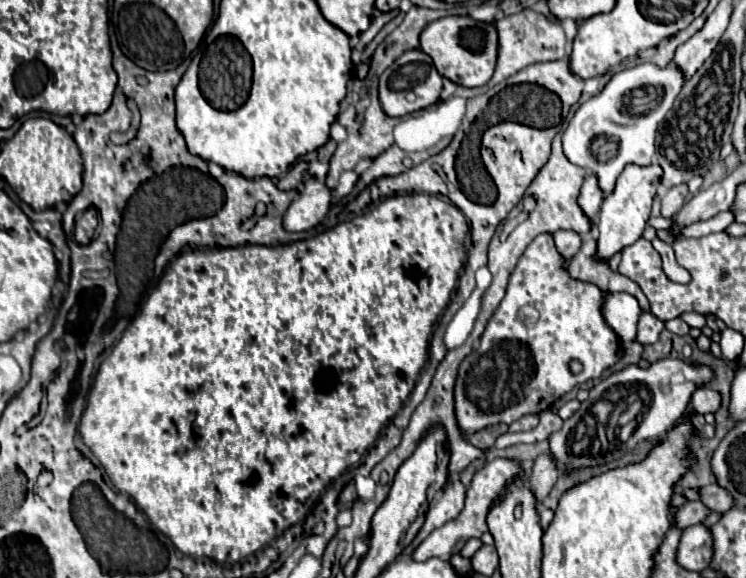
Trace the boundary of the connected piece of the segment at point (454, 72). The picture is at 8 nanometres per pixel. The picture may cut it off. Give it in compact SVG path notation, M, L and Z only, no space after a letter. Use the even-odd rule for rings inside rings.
M446 16L446 18L440 18L440 20L434 20L430 22L424 30L422 30L422 36L420 36L420 48L432 58L436 70L452 80L454 84L458 86L464 86L464 88L474 88L474 86L482 86L490 80L492 72L494 72L494 66L496 66L496 58L498 58L498 32L496 32L496 26L494 24L482 24L482 22L476 22L472 20L470 16ZM464 30L482 30L484 34L484 40L474 44L476 50L472 50L468 44L464 44L464 36L462 32Z

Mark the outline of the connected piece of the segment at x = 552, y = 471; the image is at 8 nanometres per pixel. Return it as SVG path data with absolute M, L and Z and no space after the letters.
M548 454L538 456L534 460L532 474L530 474L530 486L534 490L538 504L542 504L542 500L548 496L550 488L556 484L556 478L558 478L558 470L556 470L554 460Z

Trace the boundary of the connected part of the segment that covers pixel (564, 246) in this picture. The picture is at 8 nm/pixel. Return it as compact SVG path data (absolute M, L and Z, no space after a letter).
M556 232L554 234L554 244L558 248L558 254L562 256L562 266L568 268L568 262L574 258L574 254L580 248L580 236L576 232Z

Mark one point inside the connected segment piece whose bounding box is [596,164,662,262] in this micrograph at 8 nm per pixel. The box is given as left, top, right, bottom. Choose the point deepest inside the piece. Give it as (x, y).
(623, 216)

